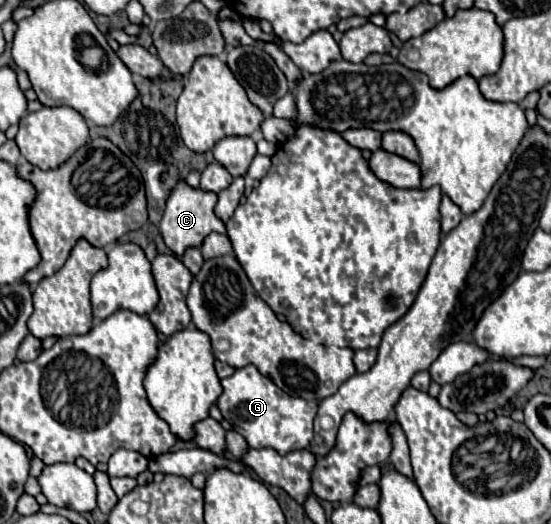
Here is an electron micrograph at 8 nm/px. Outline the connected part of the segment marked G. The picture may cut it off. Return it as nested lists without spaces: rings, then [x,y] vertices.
[[[246,365],[234,371],[234,375],[222,379],[222,395],[216,405],[222,411],[222,417],[232,423],[234,431],[238,431],[252,449],[274,449],[280,455],[304,449],[310,445],[314,429],[314,417],[318,403],[302,397],[292,397],[284,393],[280,387],[272,383],[272,379],[260,375],[254,365]]]

